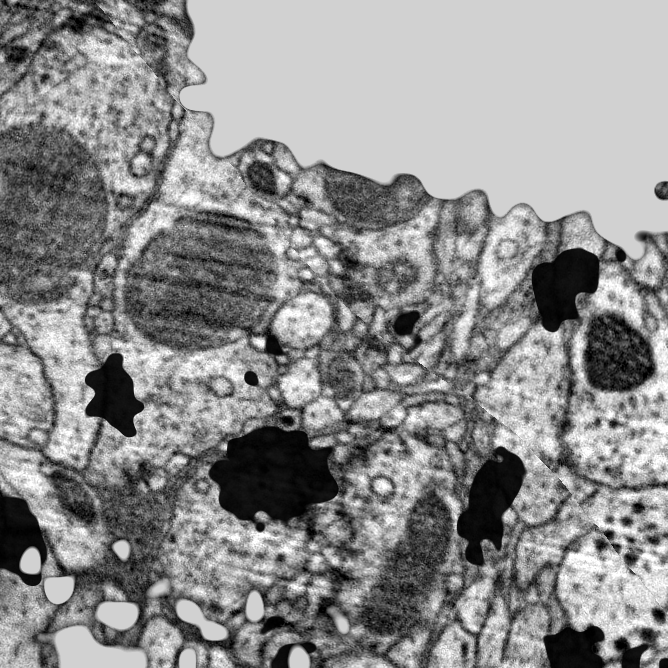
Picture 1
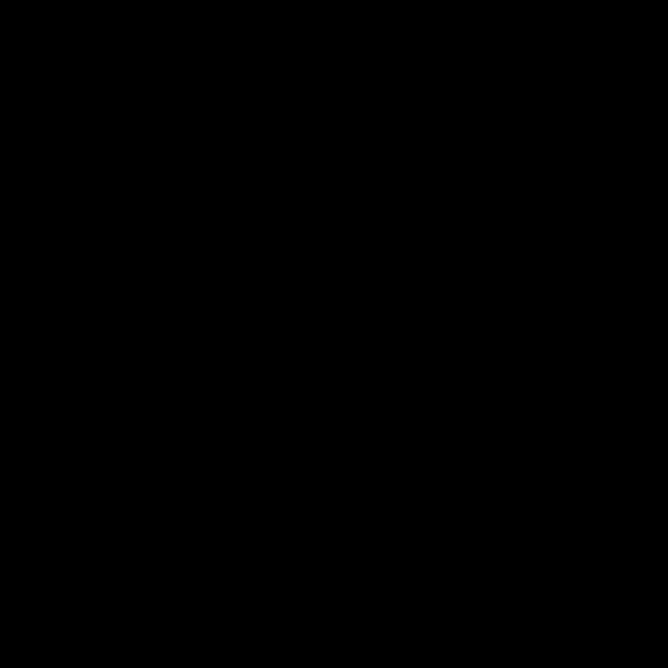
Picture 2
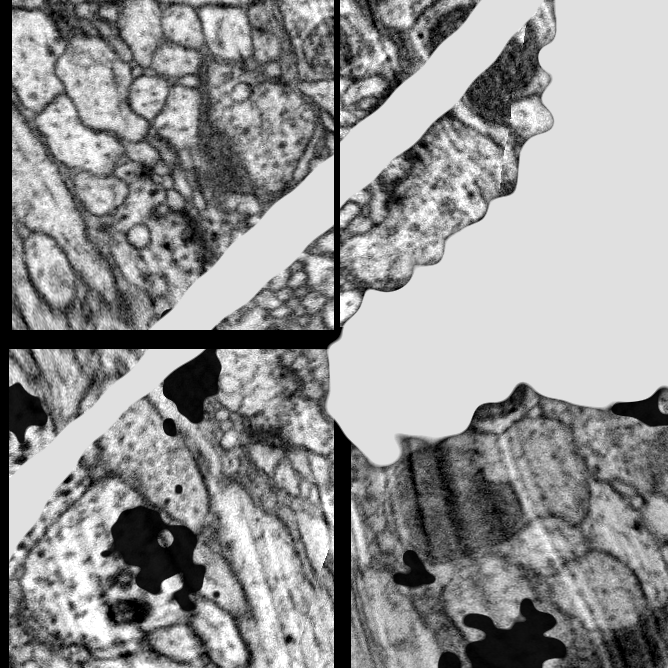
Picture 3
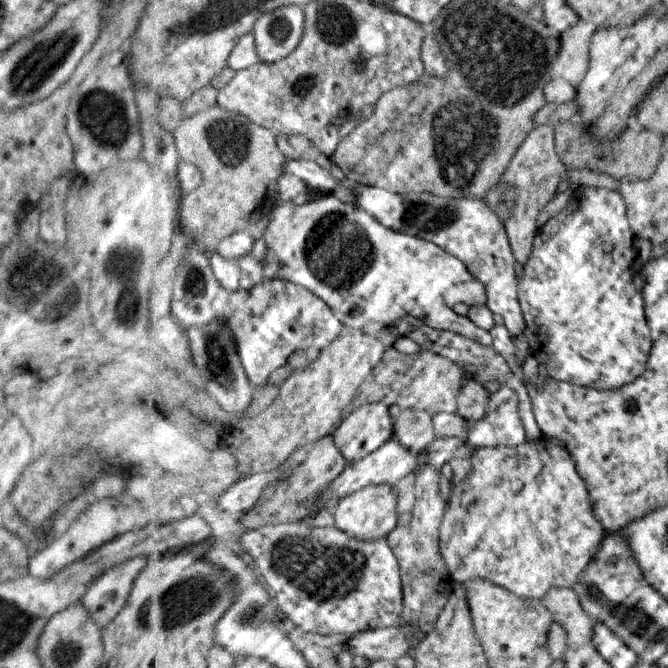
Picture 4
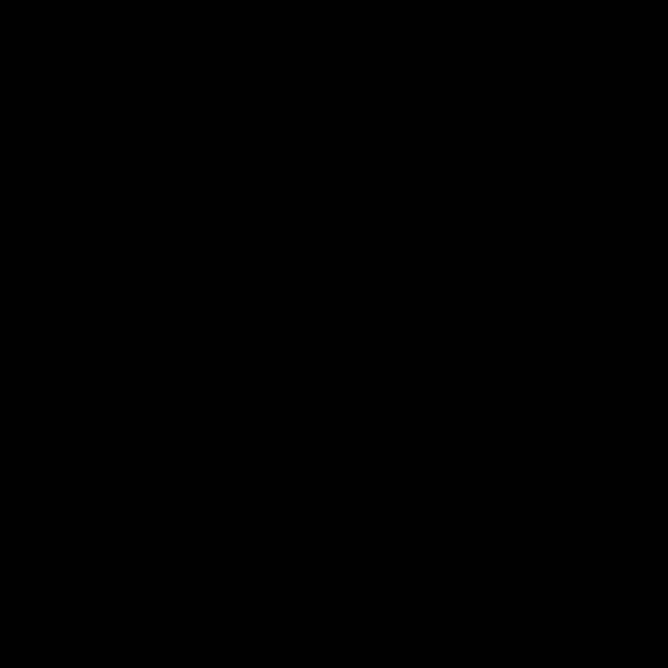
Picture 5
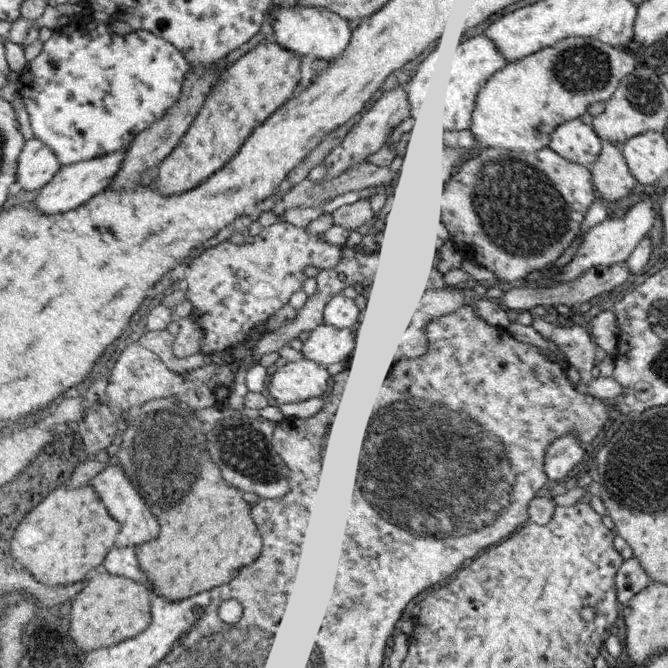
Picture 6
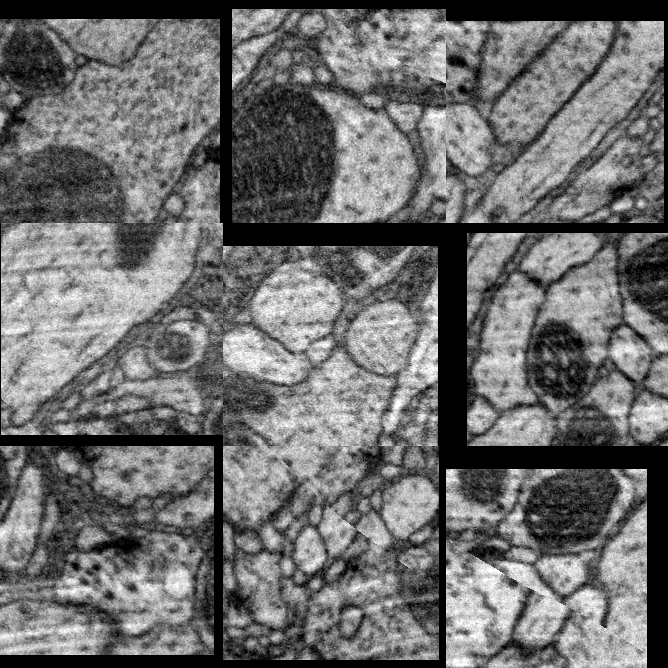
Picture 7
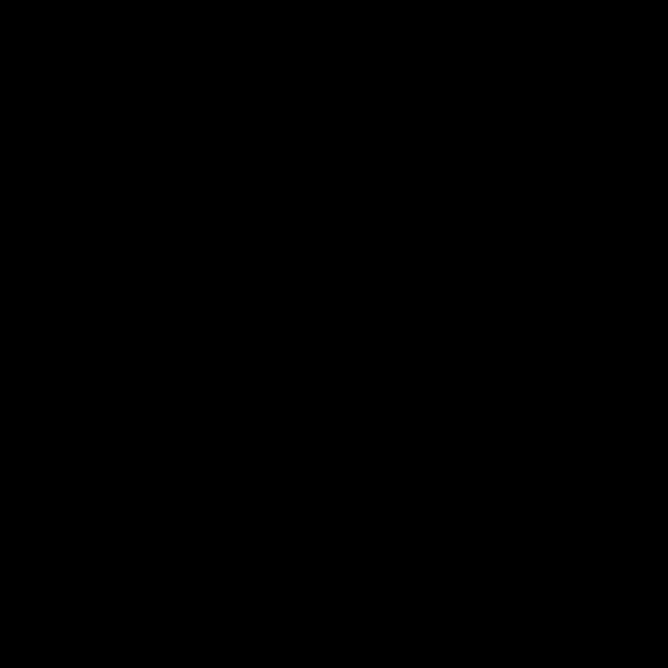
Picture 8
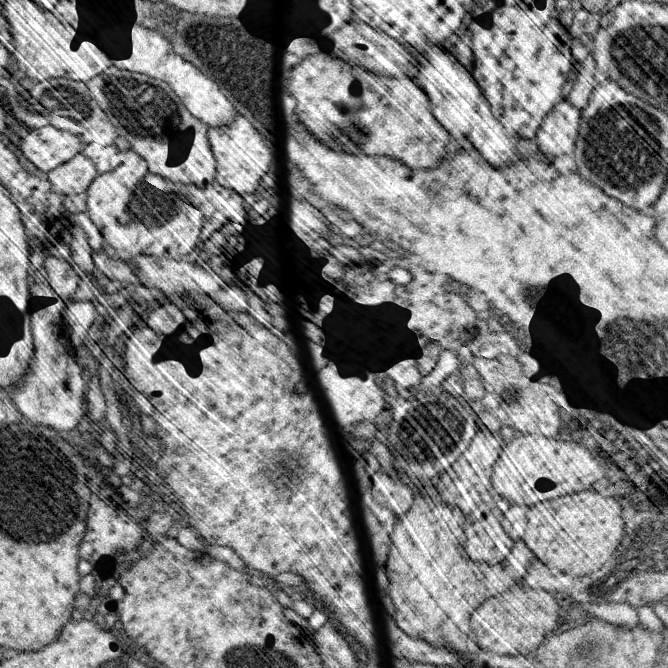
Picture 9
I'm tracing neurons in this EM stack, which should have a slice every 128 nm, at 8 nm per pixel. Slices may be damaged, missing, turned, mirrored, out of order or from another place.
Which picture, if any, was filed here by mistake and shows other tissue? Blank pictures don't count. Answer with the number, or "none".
4

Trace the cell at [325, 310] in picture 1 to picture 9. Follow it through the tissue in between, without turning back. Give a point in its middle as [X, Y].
[343, 393]

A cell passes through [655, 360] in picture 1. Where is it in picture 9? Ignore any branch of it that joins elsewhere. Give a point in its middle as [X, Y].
[520, 57]

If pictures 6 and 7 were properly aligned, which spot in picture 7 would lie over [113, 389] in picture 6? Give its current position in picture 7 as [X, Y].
[160, 340]

